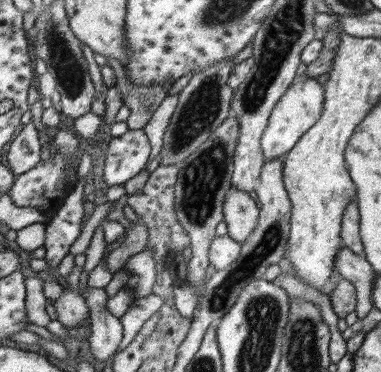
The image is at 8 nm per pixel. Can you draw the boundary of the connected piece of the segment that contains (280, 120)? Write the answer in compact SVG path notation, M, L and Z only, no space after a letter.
M317 77L297 78L275 104L267 128L261 136L264 160L276 159L289 153L299 138L320 119L324 104L324 86Z

